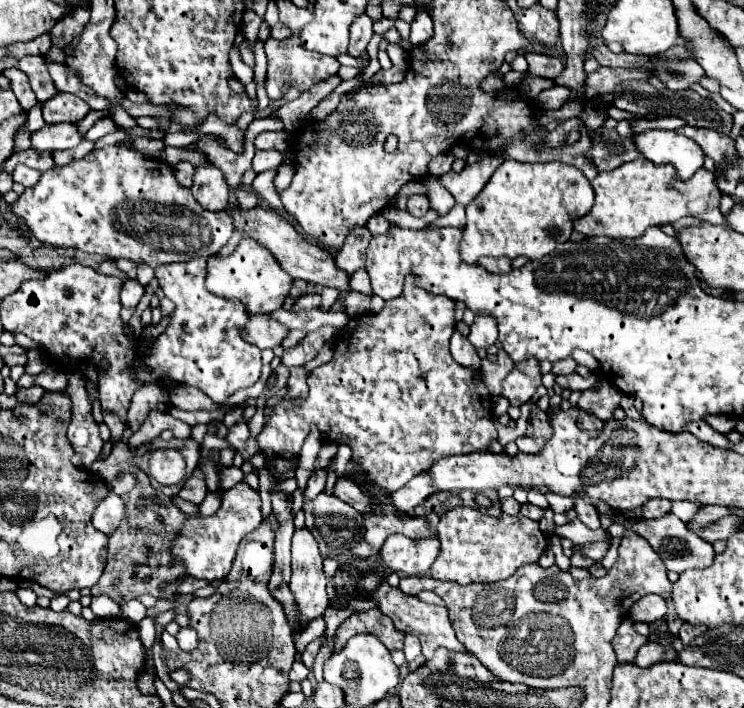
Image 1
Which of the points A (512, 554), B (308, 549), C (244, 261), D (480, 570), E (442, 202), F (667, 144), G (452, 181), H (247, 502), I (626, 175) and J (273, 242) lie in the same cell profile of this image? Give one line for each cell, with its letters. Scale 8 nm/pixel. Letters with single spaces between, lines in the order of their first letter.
A D
B
C
E
F
G
H
I
J

